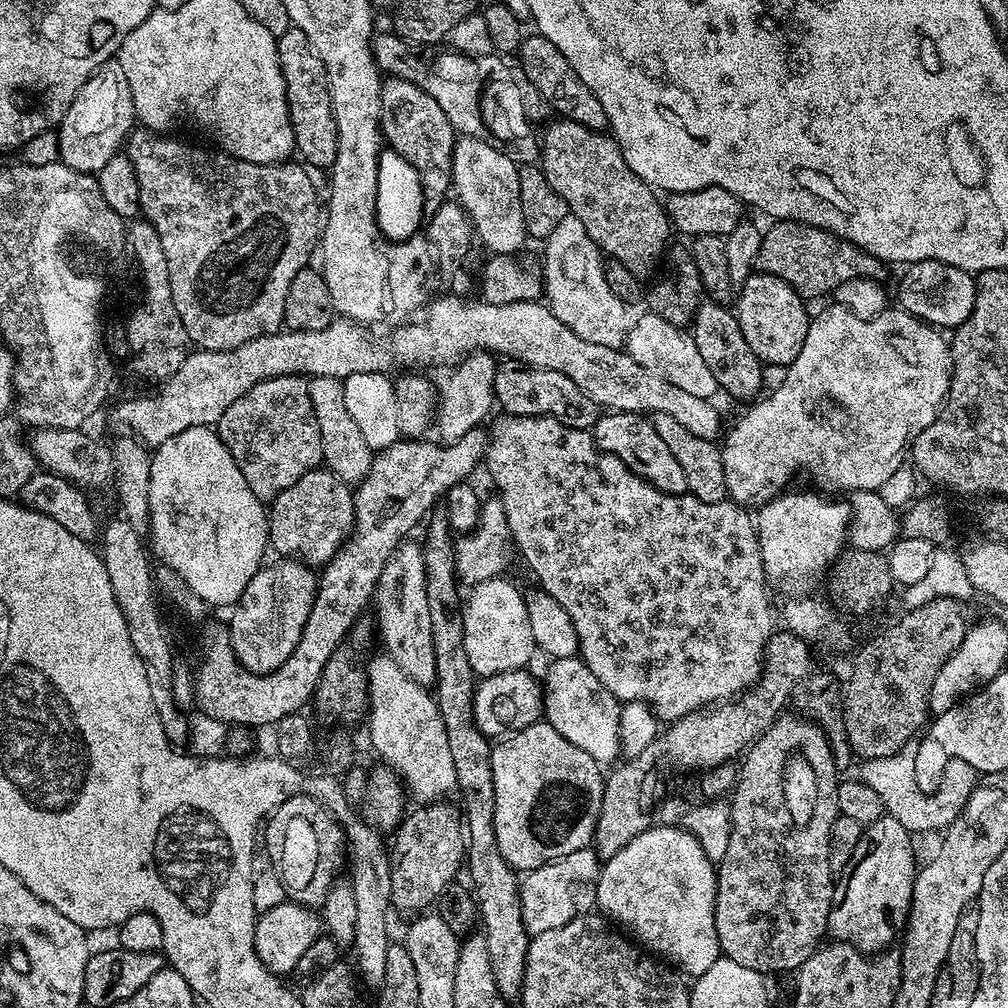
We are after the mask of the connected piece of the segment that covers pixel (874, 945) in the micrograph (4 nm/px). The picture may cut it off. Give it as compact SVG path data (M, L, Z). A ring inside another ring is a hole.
M887 814L867 825L858 842L854 846L854 854L850 854L850 862L838 873L832 889L832 909L828 915L828 932L837 941L853 944L865 954L880 954L889 947L892 939L901 935L909 918L909 909L912 906L912 887L915 884L918 871L916 856L912 853L913 833L909 832L902 822Z

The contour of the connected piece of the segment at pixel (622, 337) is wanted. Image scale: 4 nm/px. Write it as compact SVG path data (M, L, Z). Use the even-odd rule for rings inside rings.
M569 214L550 230L543 241L544 272L542 271L542 292L548 299L546 304L554 315L565 323L578 337L586 342L598 343L614 349L625 347L630 316L627 316L626 305L606 286L604 273L605 257L600 247L586 234L586 229L578 218Z

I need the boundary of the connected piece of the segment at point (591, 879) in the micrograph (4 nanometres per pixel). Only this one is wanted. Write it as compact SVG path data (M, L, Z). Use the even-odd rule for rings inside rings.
M587 847L527 873L520 880L520 909L528 933L554 930L558 926L566 926L566 922L574 918L591 913L596 908L596 887L601 867L601 857Z

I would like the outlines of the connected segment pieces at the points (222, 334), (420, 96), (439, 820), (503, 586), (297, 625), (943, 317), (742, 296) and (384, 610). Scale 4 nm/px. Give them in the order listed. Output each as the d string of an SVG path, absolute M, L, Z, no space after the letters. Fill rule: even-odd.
M143 126L137 127L126 141L126 154L134 166L134 175L138 178L138 198L143 219L150 221L158 230L158 238L162 242L162 251L166 253L166 270L170 278L170 290L174 298L174 306L178 310L178 318L182 318L182 326L186 326L189 341L197 349L206 351L228 351L242 346L251 339L262 335L274 335L281 331L286 306L286 290L290 290L290 282L294 282L294 274L298 270L309 267L312 251L318 248L318 237L322 232L322 200L316 197L316 188L312 185L309 169L303 163L281 162L279 164L259 164L246 162L236 156L230 156L223 150L208 148L191 148L184 140L171 140L168 134L161 134Z
M395 78L385 79L380 89L380 127L387 147L396 151L407 162L412 163L420 175L425 213L431 214L436 212L440 204L446 200L452 188L452 145L454 143L454 129L448 120L445 105L439 104L430 94L408 81Z
M428 802L417 812L409 811L395 829L396 841L390 844L392 869L390 870L390 890L392 891L391 907L401 908L404 912L419 913L427 904L435 905L448 890L450 884L457 879L456 871L461 871L466 860L466 824L462 812L449 802Z
M508 578L487 580L475 585L467 593L466 603L463 605L464 614L464 645L466 658L470 658L470 666L476 671L477 677L493 676L499 672L508 672L511 668L523 668L531 665L532 652L537 651L534 634L530 626L530 618L526 614L525 593L519 592Z
M280 558L275 562L277 564L262 566L254 578L250 578L230 623L232 650L236 661L247 672L263 674L282 667L290 654L294 654L294 646L298 646L306 618L310 618L314 606L317 573L296 558Z
M937 260L909 264L903 272L900 289L894 292L895 299L896 296L900 299L899 307L903 311L940 330L955 330L962 322L966 322L966 318L970 318L976 297L976 277L973 273Z
M756 270L753 276L748 276L744 280L744 285L739 285L738 295L734 300L734 311L736 321L742 330L742 338L746 338L746 346L754 350L756 357L765 365L784 364L789 365L798 358L798 350L802 350L802 342L806 342L808 325L810 323L810 312L804 309L805 301L794 291L782 278L774 278L770 274Z
M412 538L405 539L392 551L376 584L374 608L378 634L384 638L383 651L413 682L421 686L436 683L434 630L430 626L430 606L426 602L426 566L424 550ZM380 619L380 624L379 620Z

